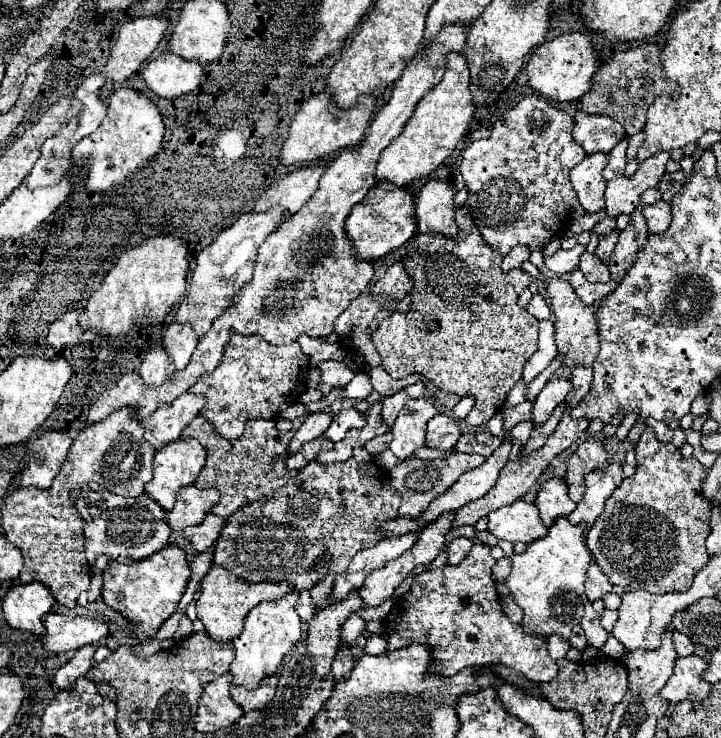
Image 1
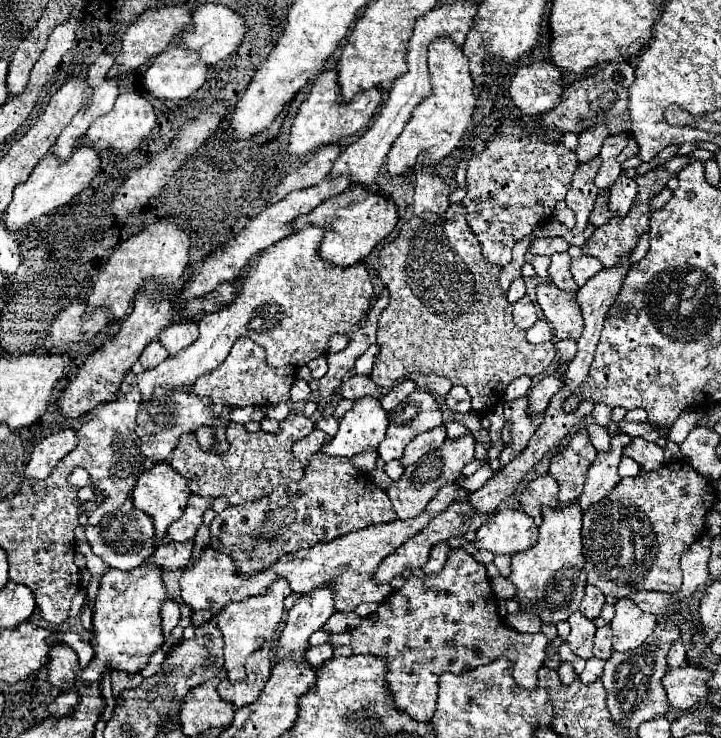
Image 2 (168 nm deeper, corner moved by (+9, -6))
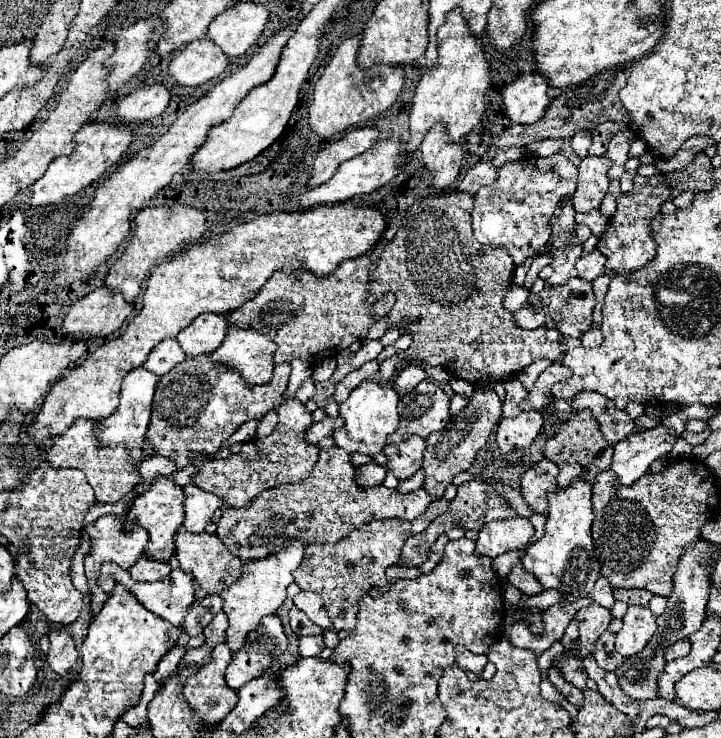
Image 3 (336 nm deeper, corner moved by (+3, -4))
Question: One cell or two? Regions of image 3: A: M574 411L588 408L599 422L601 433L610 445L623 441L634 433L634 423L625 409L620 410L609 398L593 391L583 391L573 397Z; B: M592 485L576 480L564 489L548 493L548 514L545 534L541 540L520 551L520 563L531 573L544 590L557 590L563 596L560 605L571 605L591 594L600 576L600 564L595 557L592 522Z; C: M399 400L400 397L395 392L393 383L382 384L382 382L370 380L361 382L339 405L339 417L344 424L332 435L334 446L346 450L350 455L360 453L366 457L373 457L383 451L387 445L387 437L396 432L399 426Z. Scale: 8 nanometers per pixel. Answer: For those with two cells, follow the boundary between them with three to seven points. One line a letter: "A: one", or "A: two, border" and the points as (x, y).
A: one
B: one
C: one

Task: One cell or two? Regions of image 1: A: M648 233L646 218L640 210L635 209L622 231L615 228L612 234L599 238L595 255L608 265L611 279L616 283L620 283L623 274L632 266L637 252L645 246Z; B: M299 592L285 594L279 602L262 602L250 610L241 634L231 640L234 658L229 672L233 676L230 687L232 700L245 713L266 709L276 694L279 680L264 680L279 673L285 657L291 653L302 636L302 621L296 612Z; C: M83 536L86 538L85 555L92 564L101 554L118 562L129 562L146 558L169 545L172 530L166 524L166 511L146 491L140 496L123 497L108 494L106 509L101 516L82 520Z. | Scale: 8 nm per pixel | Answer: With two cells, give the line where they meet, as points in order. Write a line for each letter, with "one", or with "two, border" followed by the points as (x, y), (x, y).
A: two, border (620, 230), (615, 248), (607, 262), (608, 264)
B: two, border (263, 679), (253, 689), (248, 689), (241, 685), (232, 685)
C: one

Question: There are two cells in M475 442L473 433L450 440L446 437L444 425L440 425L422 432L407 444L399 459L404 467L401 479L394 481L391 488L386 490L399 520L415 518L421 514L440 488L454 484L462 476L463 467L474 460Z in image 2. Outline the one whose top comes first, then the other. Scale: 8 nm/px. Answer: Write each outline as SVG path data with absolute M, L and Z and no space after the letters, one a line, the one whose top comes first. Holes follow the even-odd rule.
M440 425L428 432L422 432L407 444L402 453L402 458L399 459L403 467L409 467L413 463L417 463L421 457L425 457L428 452L440 448L443 445L446 437L446 428Z
M473 433L454 440L445 437L440 448L428 452L425 457L417 460L417 463L404 467L401 479L394 481L391 488L386 490L399 520L415 518L421 514L440 488L444 488L447 484L454 484L462 476L463 467L474 460L475 442Z

